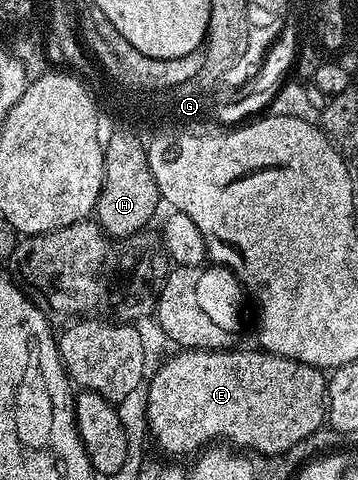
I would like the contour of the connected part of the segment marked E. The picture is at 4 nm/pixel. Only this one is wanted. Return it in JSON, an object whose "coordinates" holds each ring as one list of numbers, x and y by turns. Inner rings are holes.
{"coordinates":[[259,347,176,351,169,361,157,367,153,377,151,374,147,378,147,389,144,413,148,416,148,429,164,452,161,454,172,459,184,459,180,457,195,454,213,443,227,443,253,453,285,453,306,435,317,432,326,421,325,374,312,365,265,353]]}

